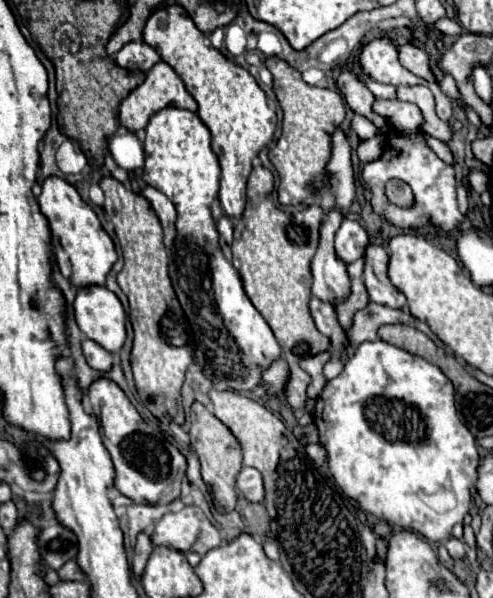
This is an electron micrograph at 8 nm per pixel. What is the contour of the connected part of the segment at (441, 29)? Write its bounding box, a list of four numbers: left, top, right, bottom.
[432,18,462,36]

